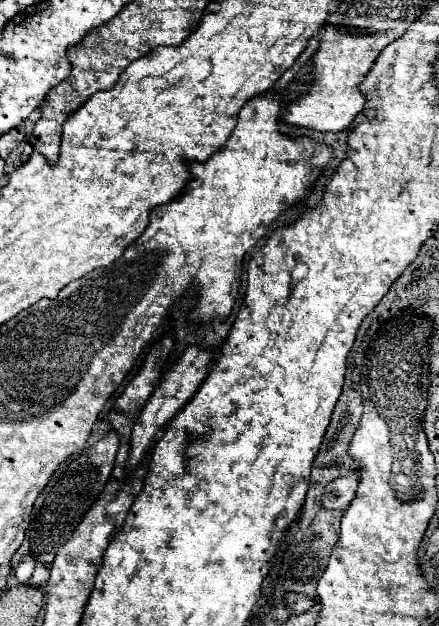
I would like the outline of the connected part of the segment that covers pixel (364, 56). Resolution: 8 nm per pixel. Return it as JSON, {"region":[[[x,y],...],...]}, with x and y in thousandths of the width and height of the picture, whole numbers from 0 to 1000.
{"region":[[[743,40],[729,72],[711,91],[715,101],[715,129],[711,139],[661,165],[647,177],[647,193],[679,203],[706,203],[724,209],[779,209],[806,196],[806,190],[829,174],[829,152],[820,133],[834,126],[838,113],[856,101],[866,81],[893,62],[879,53],[811,53],[774,40]]]}

